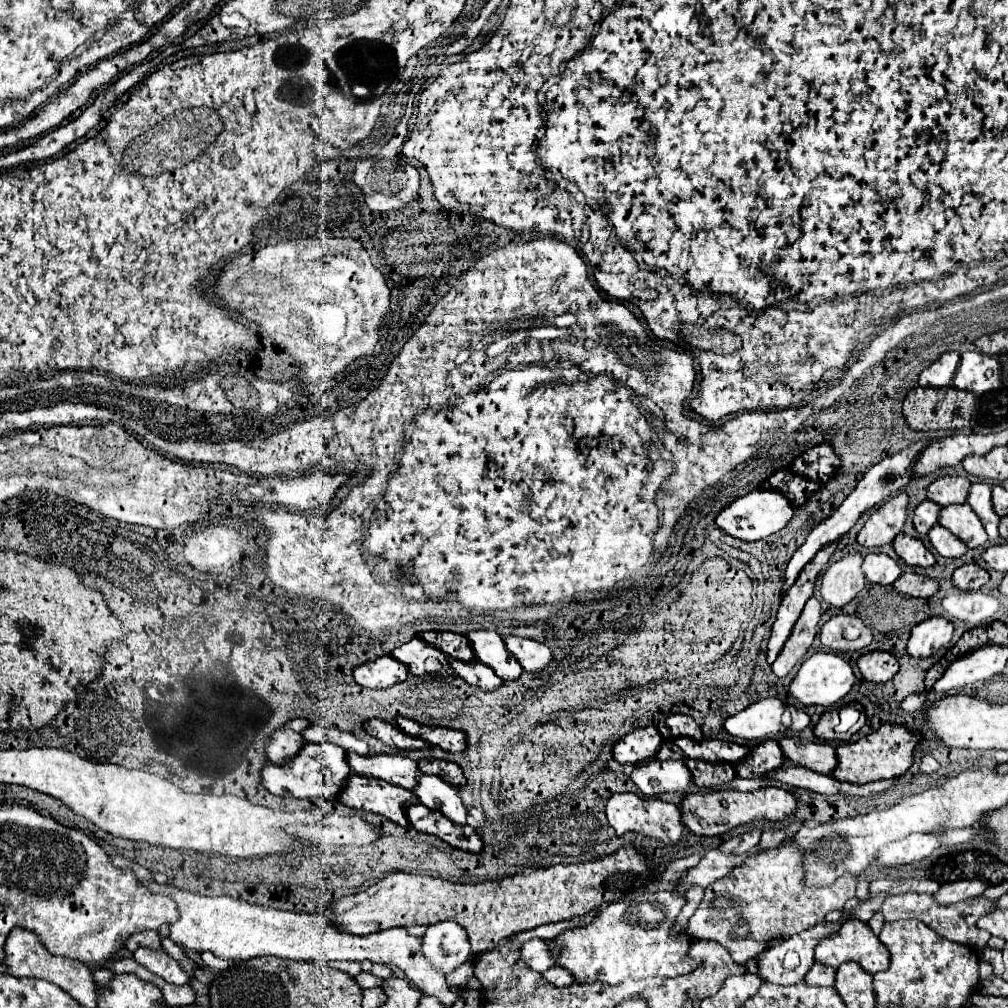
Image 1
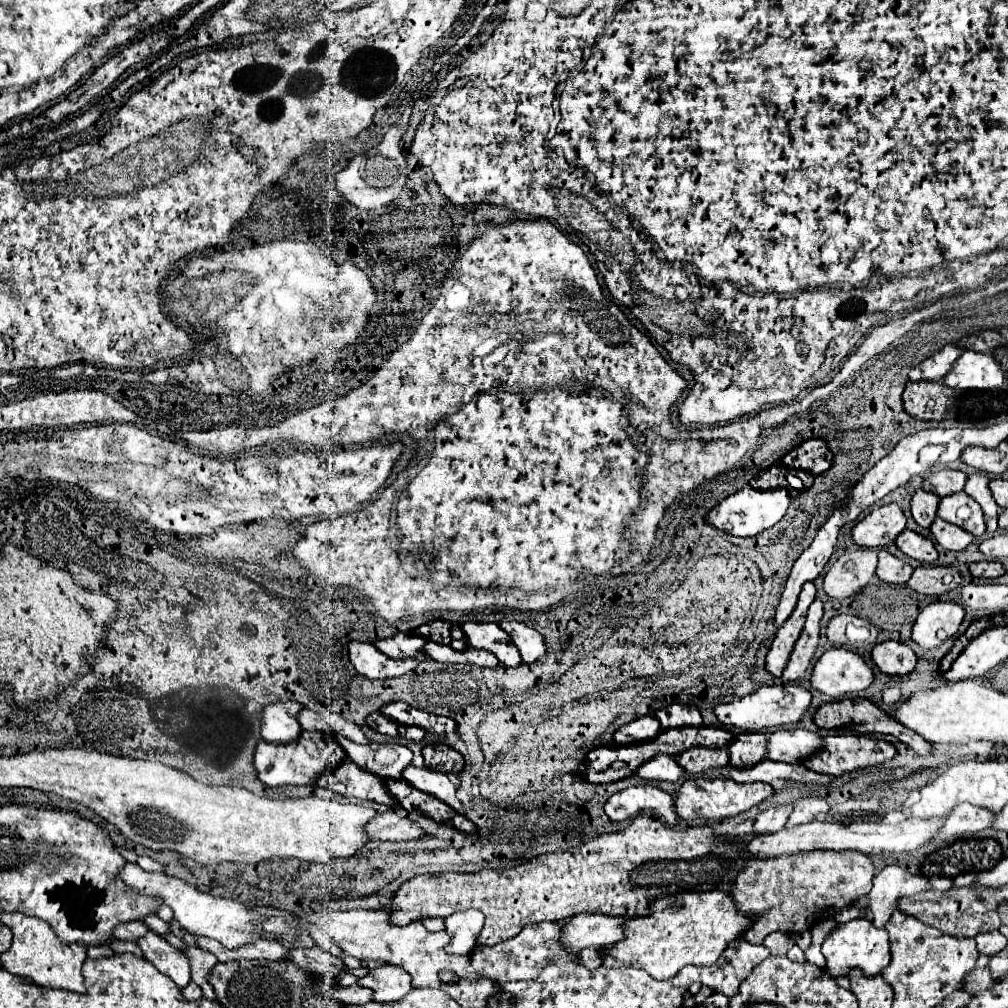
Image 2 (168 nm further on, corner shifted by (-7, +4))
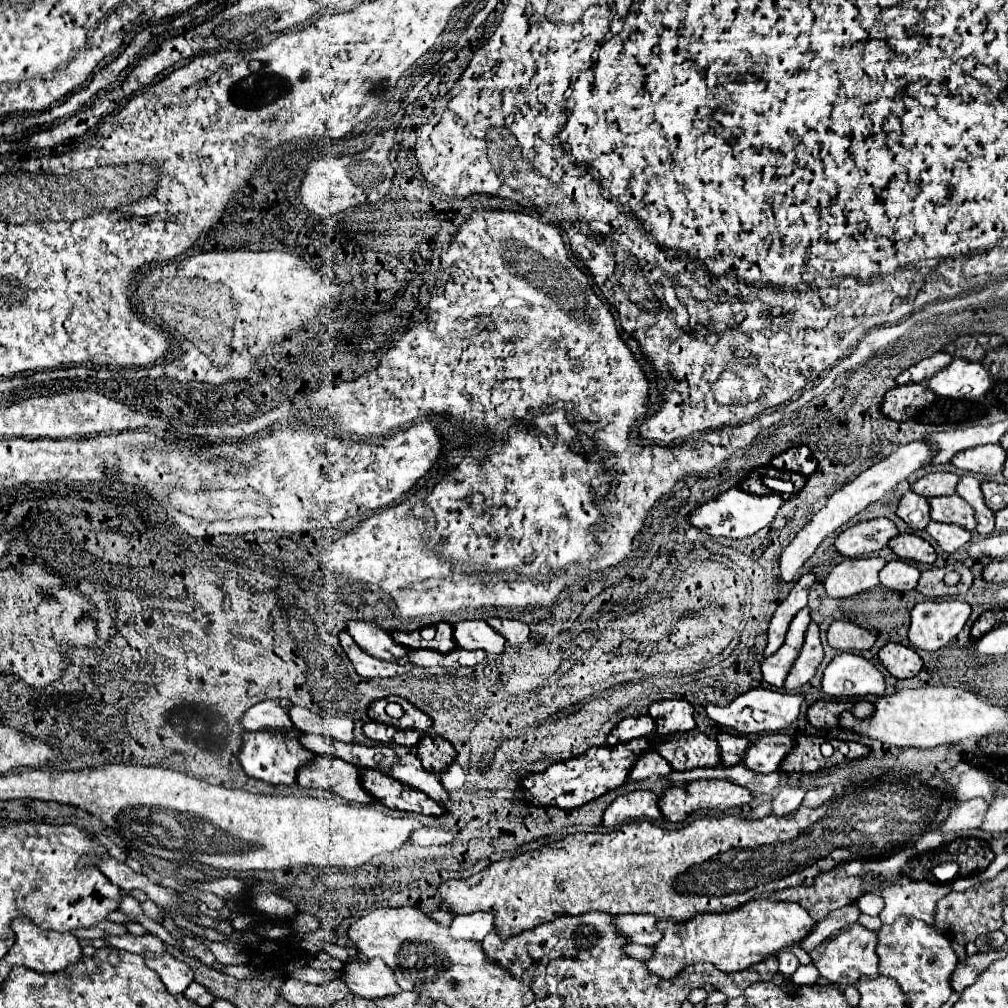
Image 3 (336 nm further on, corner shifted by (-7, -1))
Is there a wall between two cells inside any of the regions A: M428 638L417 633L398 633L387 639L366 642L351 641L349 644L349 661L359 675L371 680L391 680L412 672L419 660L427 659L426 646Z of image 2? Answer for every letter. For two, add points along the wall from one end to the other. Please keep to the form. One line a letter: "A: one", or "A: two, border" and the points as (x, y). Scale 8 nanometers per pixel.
A: two, border (373, 641), (372, 643), (381, 652), (392, 658), (410, 657), (418, 660)

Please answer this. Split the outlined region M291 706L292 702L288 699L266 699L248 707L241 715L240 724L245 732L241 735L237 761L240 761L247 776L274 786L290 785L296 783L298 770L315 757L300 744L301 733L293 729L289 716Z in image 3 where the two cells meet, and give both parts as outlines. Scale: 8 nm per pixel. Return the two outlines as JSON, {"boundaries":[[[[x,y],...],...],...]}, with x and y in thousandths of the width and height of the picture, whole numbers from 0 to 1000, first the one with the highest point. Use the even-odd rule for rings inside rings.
{"boundaries":[[[[264,693],[255,696],[239,709],[238,718],[242,725],[291,723],[287,710],[290,696],[286,693]]],[[[294,723],[243,725],[239,729],[239,742],[235,747],[239,763],[245,770],[265,778],[288,779],[294,777],[296,764],[311,754],[313,749],[298,738],[299,727]]]]}

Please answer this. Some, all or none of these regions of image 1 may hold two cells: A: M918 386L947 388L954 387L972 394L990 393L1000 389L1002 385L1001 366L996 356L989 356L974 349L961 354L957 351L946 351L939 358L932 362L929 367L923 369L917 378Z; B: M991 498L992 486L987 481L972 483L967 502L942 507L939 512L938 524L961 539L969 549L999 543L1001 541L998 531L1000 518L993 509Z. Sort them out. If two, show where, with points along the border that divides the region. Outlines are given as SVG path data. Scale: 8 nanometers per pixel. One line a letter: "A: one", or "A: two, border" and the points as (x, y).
A: two, border (960, 354), (951, 380), (952, 385)
B: two, border (968, 502), (980, 520), (989, 543)

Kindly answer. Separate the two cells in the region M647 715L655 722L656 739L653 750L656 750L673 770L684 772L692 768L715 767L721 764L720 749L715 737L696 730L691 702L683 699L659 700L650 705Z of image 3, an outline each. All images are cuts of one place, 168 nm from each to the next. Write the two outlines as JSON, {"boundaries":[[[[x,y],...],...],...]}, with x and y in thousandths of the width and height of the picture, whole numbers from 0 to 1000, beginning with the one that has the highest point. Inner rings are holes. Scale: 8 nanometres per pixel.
{"boundaries":[[[[678,693],[648,696],[642,709],[649,713],[651,731],[661,731],[691,723],[688,700],[686,696]]],[[[691,724],[651,731],[649,742],[668,764],[709,761],[715,758],[714,743],[709,731]]]]}

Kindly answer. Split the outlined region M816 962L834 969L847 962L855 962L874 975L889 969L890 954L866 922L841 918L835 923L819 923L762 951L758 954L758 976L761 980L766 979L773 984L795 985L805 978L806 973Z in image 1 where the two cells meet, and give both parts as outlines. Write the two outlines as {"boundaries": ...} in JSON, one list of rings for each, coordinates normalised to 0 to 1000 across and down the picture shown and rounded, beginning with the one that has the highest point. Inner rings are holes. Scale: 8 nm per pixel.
{"boundaries":[[[[834,911],[828,916],[813,916],[797,926],[786,928],[784,932],[779,932],[775,936],[756,943],[752,946],[752,968],[755,972],[760,971],[767,976],[772,977],[789,977],[799,970],[800,965],[804,963],[807,956],[810,955],[808,941],[817,933],[818,929],[832,923],[839,911]]],[[[841,911],[836,915],[831,924],[818,929],[817,933],[808,941],[809,952],[815,957],[830,961],[840,954],[854,957],[864,967],[882,961],[883,946],[881,941],[872,934],[870,928],[861,920],[859,915]]]]}

